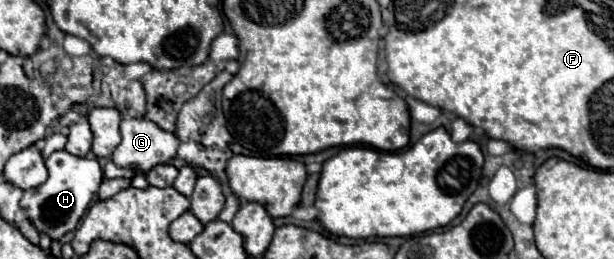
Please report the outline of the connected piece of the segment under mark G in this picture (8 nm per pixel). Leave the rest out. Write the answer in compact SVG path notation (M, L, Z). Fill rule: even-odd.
M127 117L121 121L121 143L111 155L111 161L119 167L137 167L139 173L147 173L159 163L167 163L175 157L179 139L159 129L149 119Z

